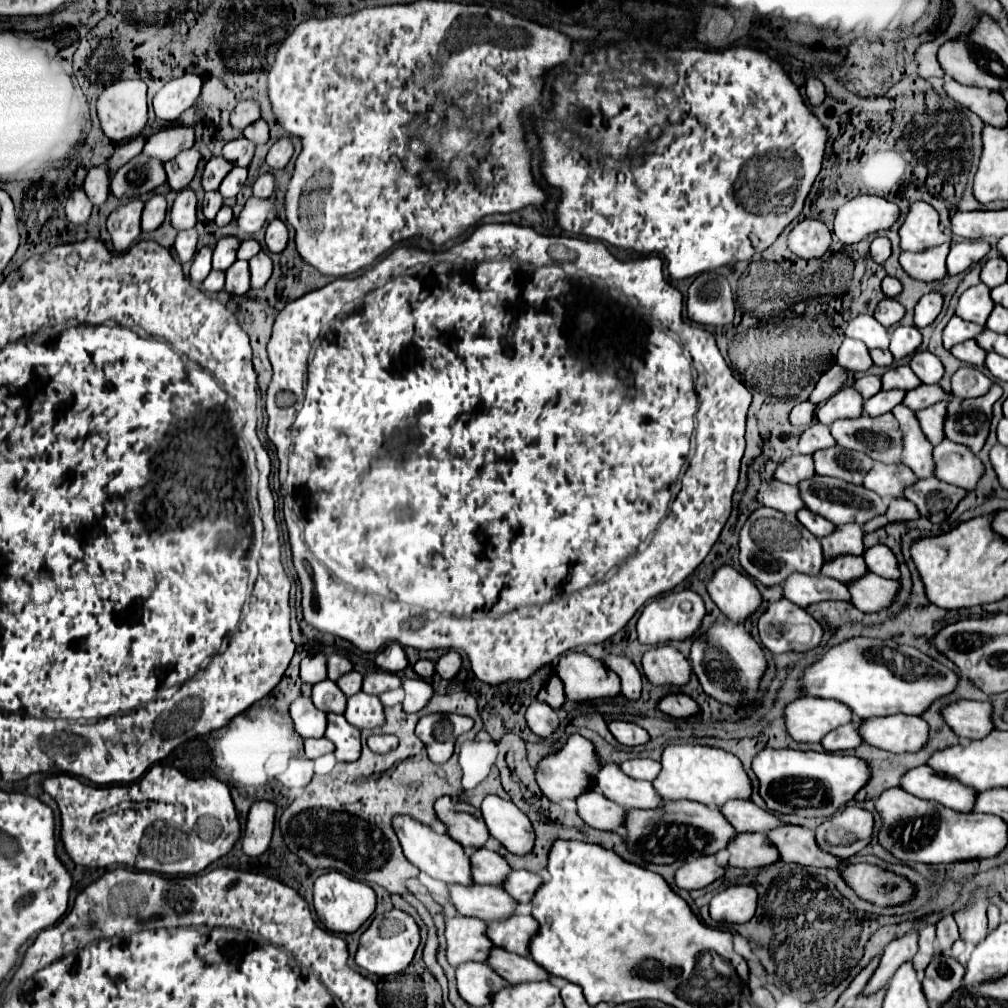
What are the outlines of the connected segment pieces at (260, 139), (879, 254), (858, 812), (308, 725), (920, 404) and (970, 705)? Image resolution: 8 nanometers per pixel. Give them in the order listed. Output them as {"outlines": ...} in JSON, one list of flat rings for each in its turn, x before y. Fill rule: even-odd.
{"outlines":[[[256,120,256,122,252,122,250,126,246,126,244,130,242,130,242,134,246,136,246,138,250,138,250,140,254,140,256,144,264,144,264,142,268,142,268,124,266,124,266,120]],[[876,238,870,246,870,254,872,254,872,260,876,264,884,264,888,260,890,252,892,252,892,246,890,246,888,238]],[[846,806,844,812,816,828,816,842,834,856,852,858,872,842,872,830,874,818,868,810]],[[300,696,290,706,290,716,302,738,322,738,326,730,326,712,318,710,310,698]],[[922,384,922,386,918,386,918,388,914,388,914,390,910,390,908,394,906,394,906,398,904,398,904,406,908,406,910,410,922,410,922,408,928,408,928,406,932,406,932,404,936,404,936,402,950,402,954,396,952,394,948,394,948,392,944,392,942,388,940,388,940,384,932,384,932,386,926,386,926,384]],[[960,700,944,708,944,720,952,726,952,730,968,740,986,738,994,730,992,722,992,704,990,702,972,702]]]}

